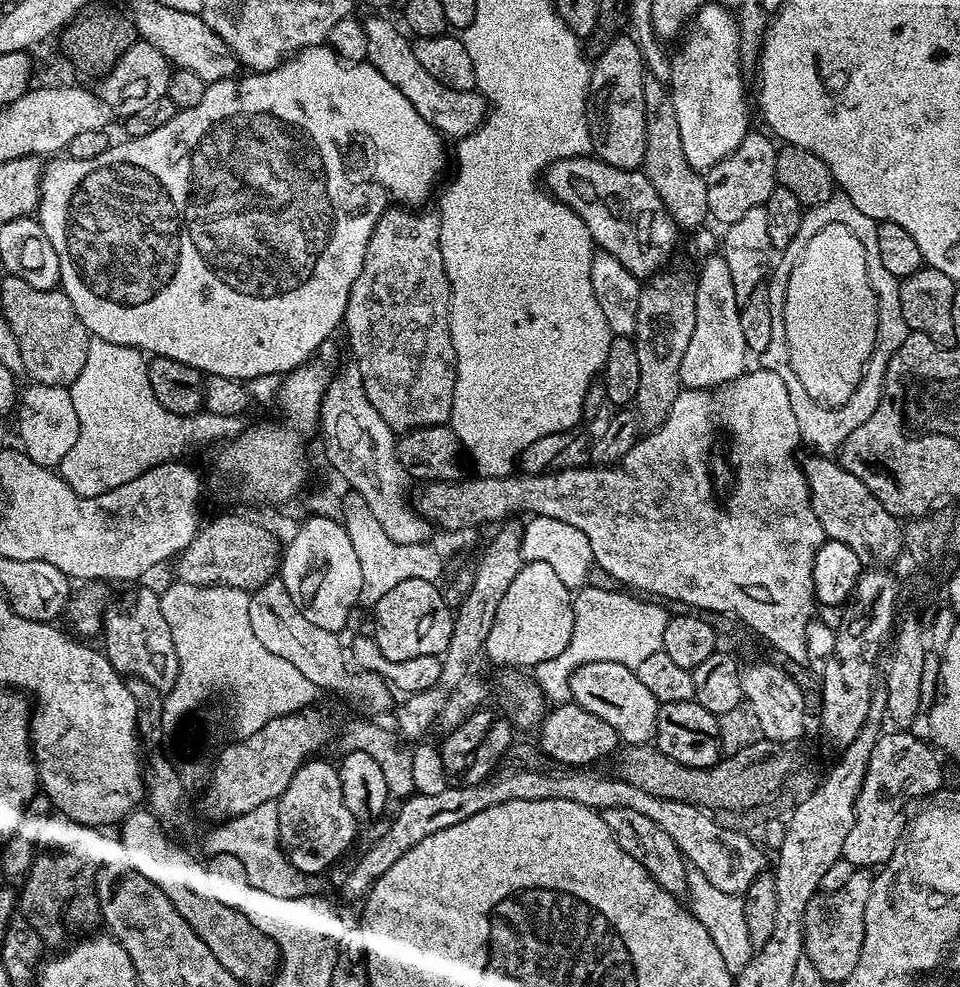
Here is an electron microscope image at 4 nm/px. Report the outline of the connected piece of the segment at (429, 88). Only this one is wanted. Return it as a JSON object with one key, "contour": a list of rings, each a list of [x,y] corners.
{"contour":[[[372,15],[376,16],[363,21],[366,50],[368,51],[367,63],[374,65],[382,74],[382,78],[386,78],[386,82],[398,86],[398,90],[402,90],[402,94],[405,94],[411,105],[418,110],[418,114],[434,125],[437,131],[445,137],[451,138],[452,136],[454,140],[461,140],[475,132],[487,116],[488,103],[484,96],[476,90],[453,90],[442,85],[442,82],[438,82],[438,78],[434,78],[432,74],[423,69],[422,62],[414,54],[411,39],[403,31],[400,33],[384,17],[387,15]]]}

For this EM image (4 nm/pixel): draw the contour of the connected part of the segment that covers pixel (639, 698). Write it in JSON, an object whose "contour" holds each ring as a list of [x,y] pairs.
{"contour":[[[592,661],[576,668],[569,678],[571,699],[590,714],[598,714],[602,722],[610,722],[625,745],[647,744],[656,735],[656,719],[660,704],[642,686],[635,671],[618,662]]]}

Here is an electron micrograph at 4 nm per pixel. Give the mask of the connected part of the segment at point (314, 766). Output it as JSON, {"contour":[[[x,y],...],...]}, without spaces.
{"contour":[[[320,759],[305,760],[294,778],[290,778],[290,786],[286,786],[276,801],[280,847],[289,863],[305,874],[330,867],[351,846],[358,828],[354,814],[350,814],[350,809],[346,807],[346,798],[342,798],[342,782],[337,765]]]}

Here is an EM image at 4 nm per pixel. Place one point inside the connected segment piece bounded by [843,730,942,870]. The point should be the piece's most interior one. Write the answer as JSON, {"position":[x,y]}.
{"position":[902,768]}

